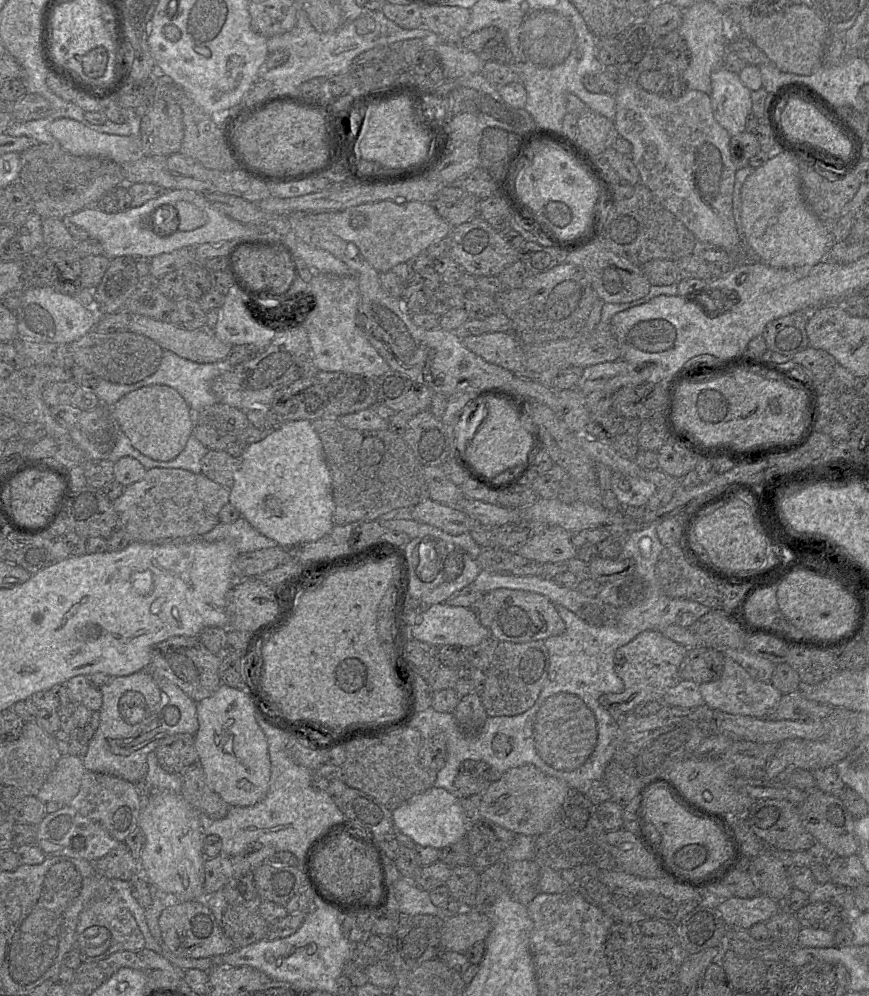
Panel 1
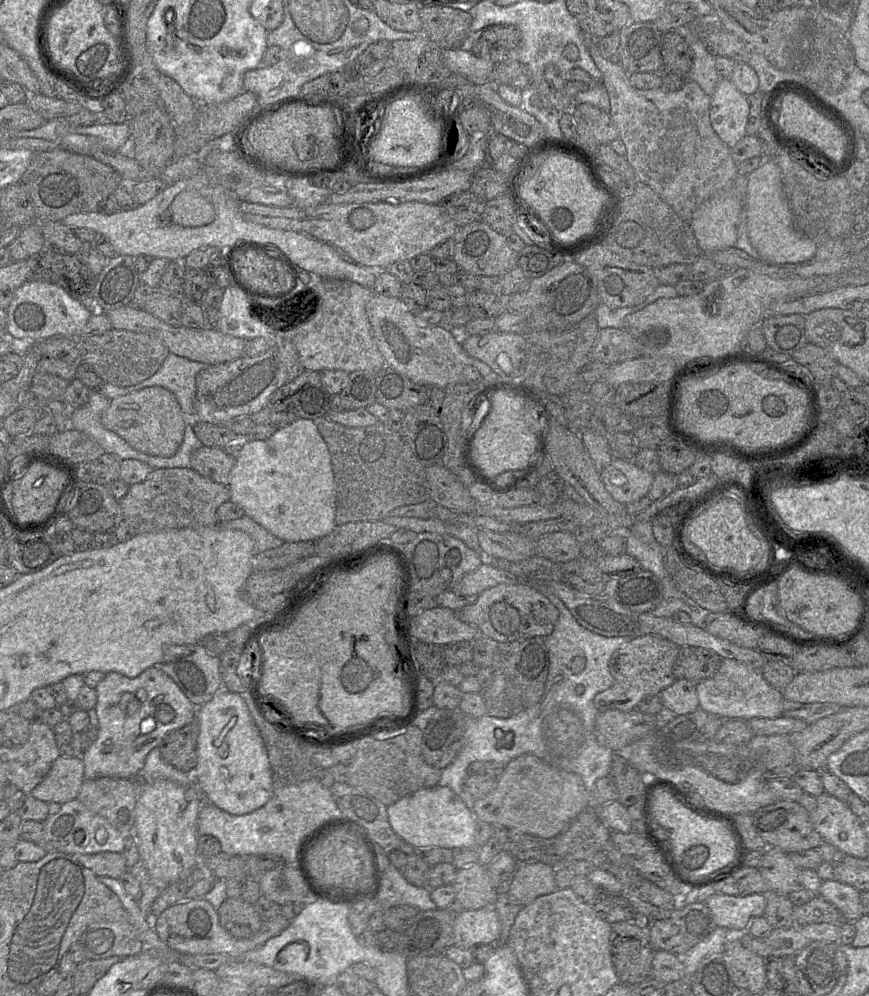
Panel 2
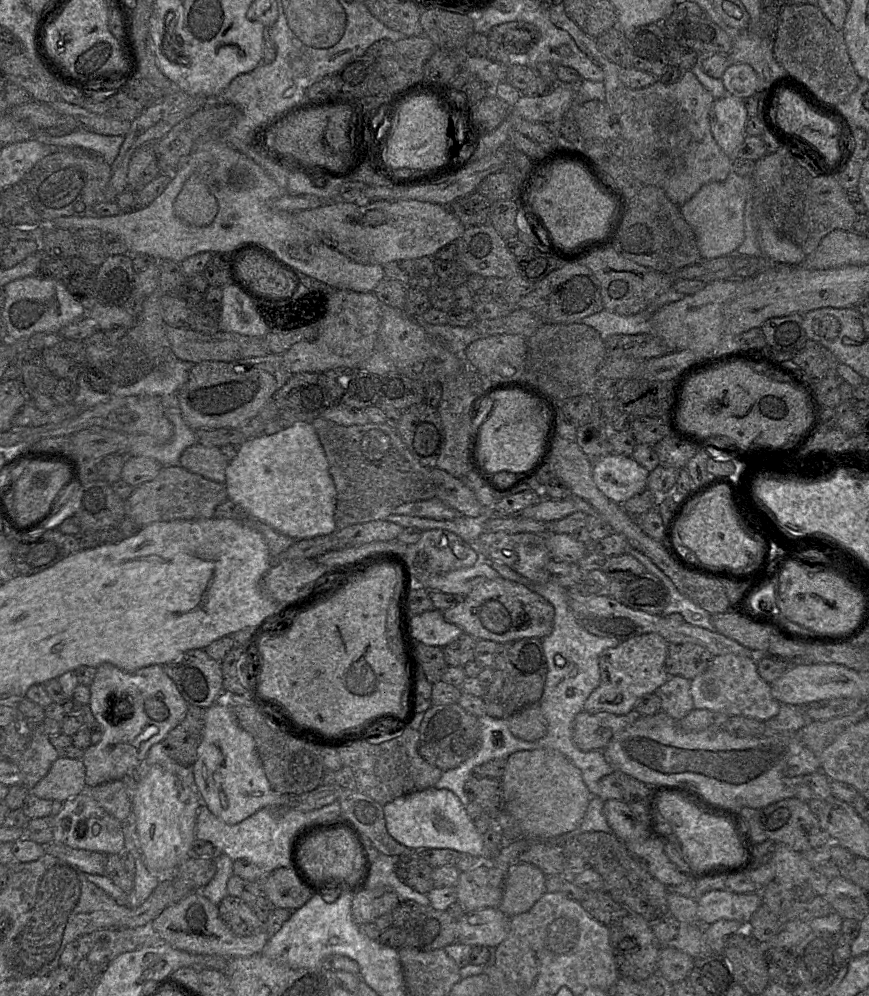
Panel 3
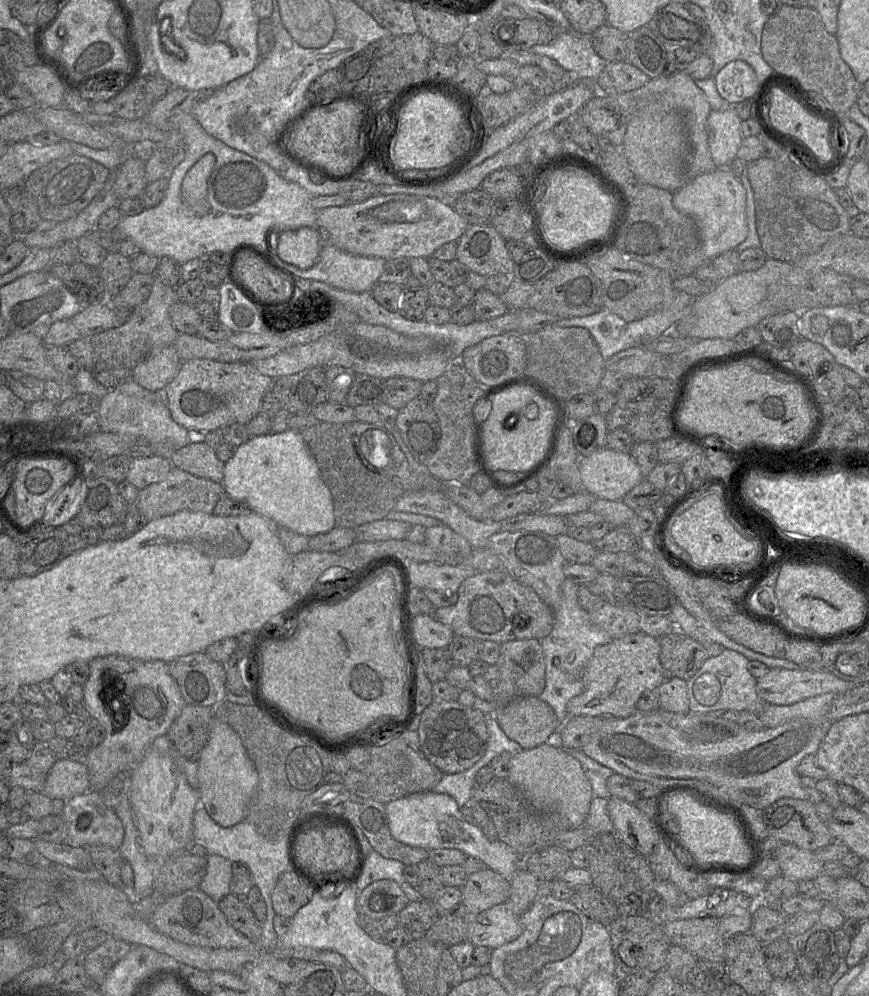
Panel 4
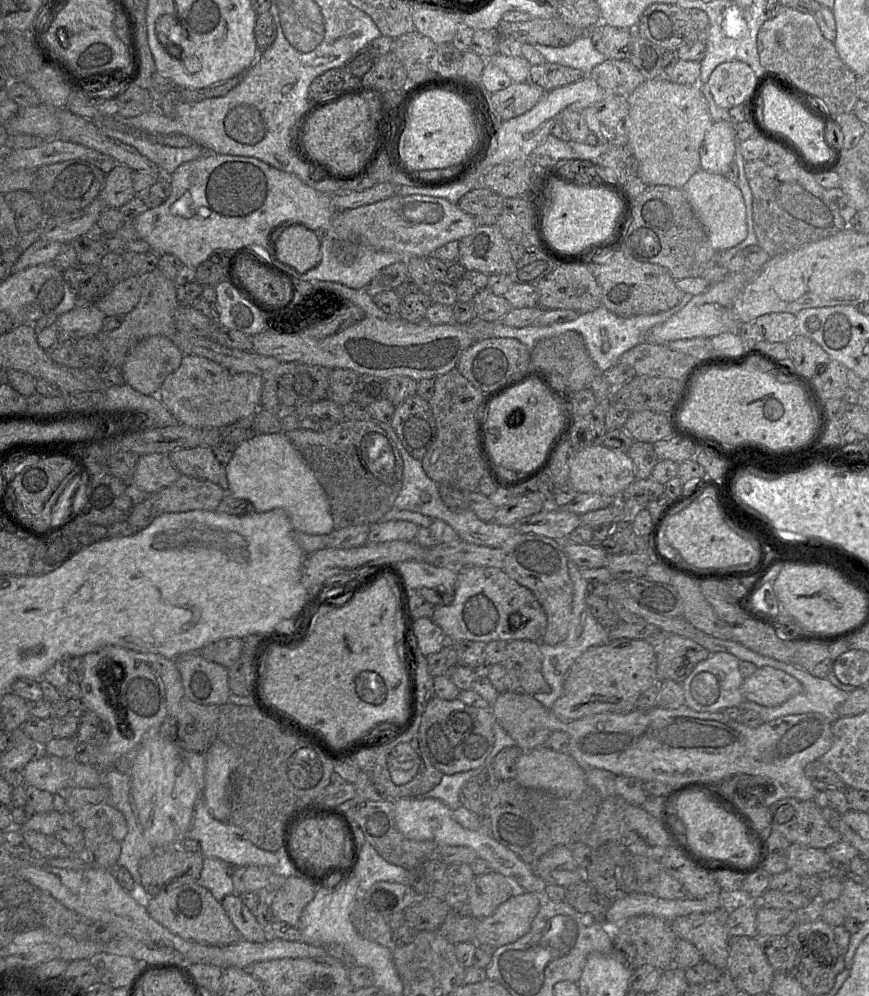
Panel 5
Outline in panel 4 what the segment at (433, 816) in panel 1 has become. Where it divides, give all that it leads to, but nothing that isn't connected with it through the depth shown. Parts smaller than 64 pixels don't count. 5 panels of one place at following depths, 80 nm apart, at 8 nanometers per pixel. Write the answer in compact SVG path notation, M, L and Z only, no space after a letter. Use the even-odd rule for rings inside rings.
M433 791L417 792L385 803L385 810L388 817L389 830L397 841L413 847L426 850L437 848L458 849L467 857L474 857L481 860L486 867L498 872L503 877L510 879L514 873L521 868L521 856L511 847L502 841L488 840L480 826L469 823L463 817L460 807L453 797L445 793Z

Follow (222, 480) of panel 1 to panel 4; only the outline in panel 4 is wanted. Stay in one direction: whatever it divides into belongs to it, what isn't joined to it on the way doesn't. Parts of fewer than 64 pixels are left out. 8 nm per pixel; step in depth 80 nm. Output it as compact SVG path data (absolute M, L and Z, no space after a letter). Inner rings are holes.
M194 437L186 446L174 451L170 461L173 467L194 476L222 483L224 463L216 456L215 449L201 438Z

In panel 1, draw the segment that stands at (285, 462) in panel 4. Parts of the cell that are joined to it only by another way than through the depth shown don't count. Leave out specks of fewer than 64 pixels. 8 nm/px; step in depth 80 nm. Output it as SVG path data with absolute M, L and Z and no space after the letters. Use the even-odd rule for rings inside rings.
M286 421L264 439L248 444L230 488L229 503L257 531L284 548L317 541L334 526L331 475L312 422Z

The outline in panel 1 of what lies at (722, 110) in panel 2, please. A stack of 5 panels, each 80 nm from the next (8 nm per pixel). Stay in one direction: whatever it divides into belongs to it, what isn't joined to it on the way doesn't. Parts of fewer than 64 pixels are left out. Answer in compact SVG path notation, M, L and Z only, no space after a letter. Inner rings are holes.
M723 66L712 73L711 88L711 107L717 122L730 137L744 132L752 113L752 91L742 83L737 73Z

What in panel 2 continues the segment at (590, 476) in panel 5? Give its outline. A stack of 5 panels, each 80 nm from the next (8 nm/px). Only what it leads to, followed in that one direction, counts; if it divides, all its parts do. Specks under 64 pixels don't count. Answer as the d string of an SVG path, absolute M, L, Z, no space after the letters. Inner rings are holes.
M614 457L600 472L600 477L611 496L622 504L646 496L654 480L654 474L640 468L633 460L620 457Z

